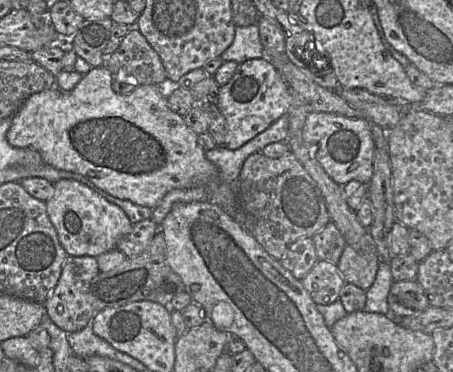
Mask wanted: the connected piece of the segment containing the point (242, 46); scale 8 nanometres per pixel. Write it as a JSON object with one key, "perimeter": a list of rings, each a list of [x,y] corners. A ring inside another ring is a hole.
{"perimeter":[[[257,23],[246,27],[236,26],[232,44],[220,56],[224,62],[235,61],[238,64],[263,57],[265,50],[260,40]]]}

